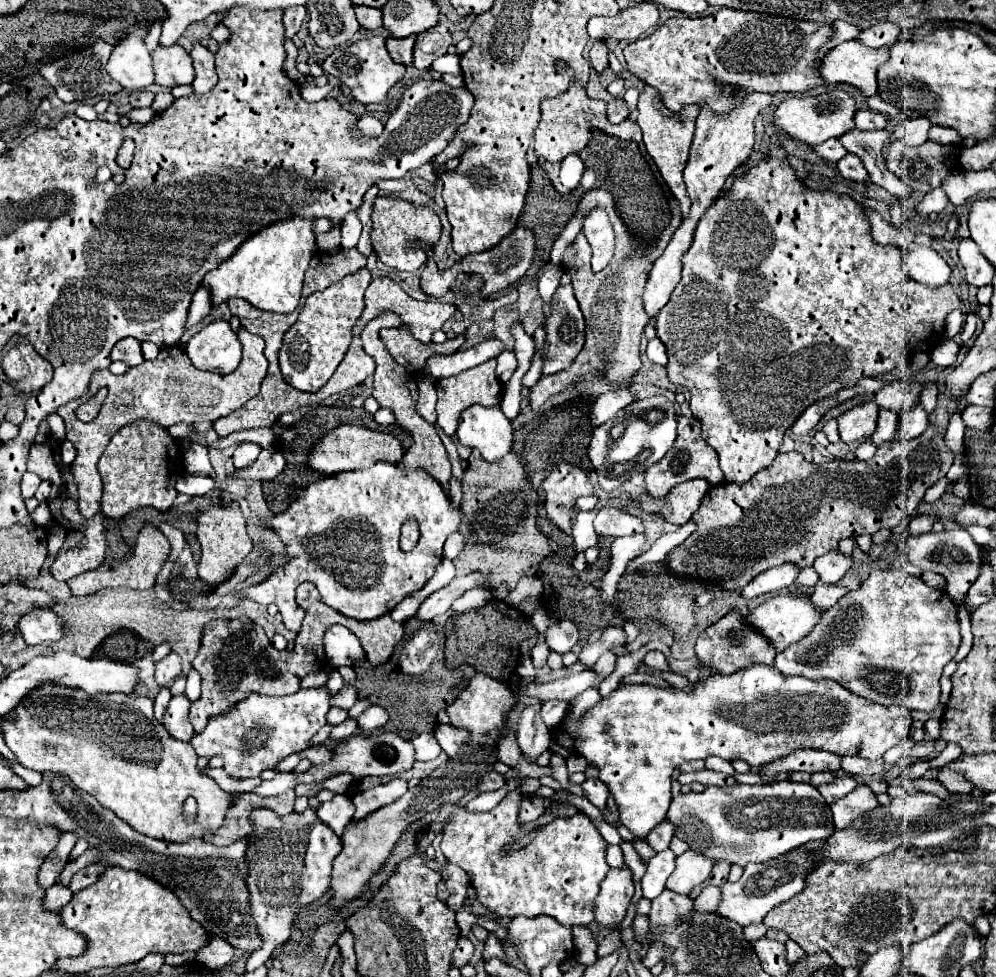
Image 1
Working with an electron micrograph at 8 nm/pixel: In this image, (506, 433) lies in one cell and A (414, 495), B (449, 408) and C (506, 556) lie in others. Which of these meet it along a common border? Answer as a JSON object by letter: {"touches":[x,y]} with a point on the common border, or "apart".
{"A":"apart","B":{"touches":[468,407]},"C":{"touches":[487,459]}}

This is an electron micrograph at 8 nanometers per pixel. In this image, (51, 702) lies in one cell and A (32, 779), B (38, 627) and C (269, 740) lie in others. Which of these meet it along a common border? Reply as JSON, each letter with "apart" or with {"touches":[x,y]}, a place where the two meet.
{"A":{"touches":[30,768]},"B":"apart","C":{"touches":[193,749]}}

